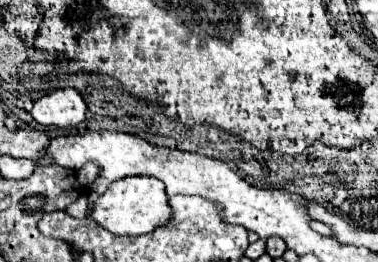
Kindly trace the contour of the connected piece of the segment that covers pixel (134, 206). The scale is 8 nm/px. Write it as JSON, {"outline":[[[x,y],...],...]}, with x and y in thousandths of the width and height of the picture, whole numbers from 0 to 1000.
{"outline":[[[341,672],[294,695],[294,710],[251,763],[241,802],[241,840],[251,840],[294,893],[320,893],[320,901],[389,893],[394,878],[437,855],[447,832],[452,817],[447,817],[437,710],[399,672]]]}

